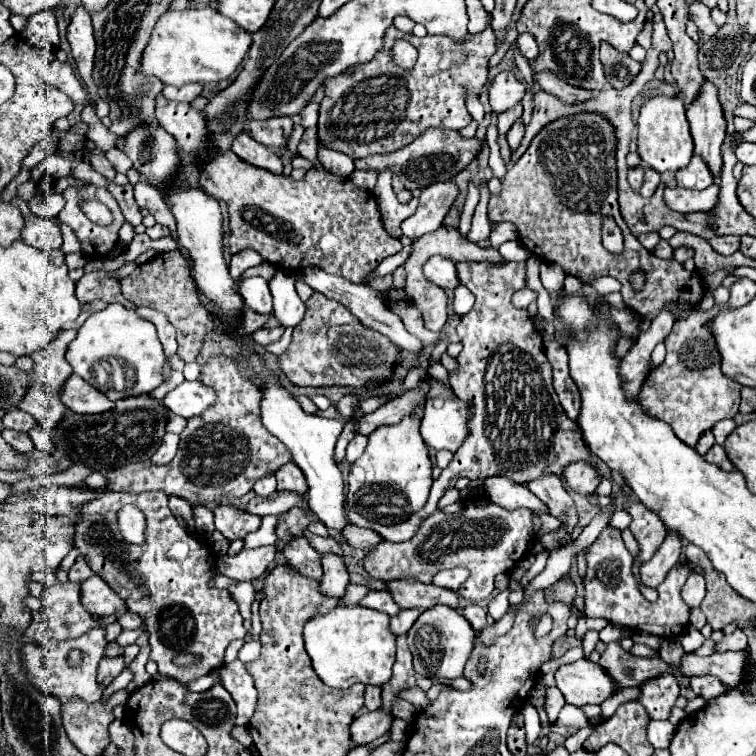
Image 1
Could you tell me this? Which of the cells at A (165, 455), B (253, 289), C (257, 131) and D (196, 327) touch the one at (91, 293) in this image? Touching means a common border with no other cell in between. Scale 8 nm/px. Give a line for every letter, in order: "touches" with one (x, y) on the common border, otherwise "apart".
A: apart
B: apart
C: apart
D: touches (125, 297)

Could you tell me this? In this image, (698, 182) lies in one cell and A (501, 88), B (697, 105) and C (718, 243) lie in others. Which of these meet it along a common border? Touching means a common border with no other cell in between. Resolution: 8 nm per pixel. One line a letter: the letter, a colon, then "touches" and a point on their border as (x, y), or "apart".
A: apart
B: touches (706, 166)
C: apart

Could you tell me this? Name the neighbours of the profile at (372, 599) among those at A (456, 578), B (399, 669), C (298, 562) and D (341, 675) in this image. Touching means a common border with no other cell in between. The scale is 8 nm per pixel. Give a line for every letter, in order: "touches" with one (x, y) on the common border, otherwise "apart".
A: apart
B: apart
C: apart
D: touches (374, 609)

